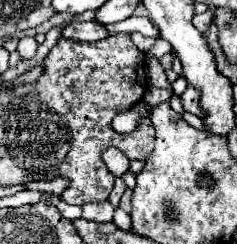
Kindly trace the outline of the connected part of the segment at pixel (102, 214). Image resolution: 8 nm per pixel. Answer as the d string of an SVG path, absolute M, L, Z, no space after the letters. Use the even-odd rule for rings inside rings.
M109 201L105 203L85 203L83 205L83 219L97 221L97 223L109 223L113 219L113 205Z

